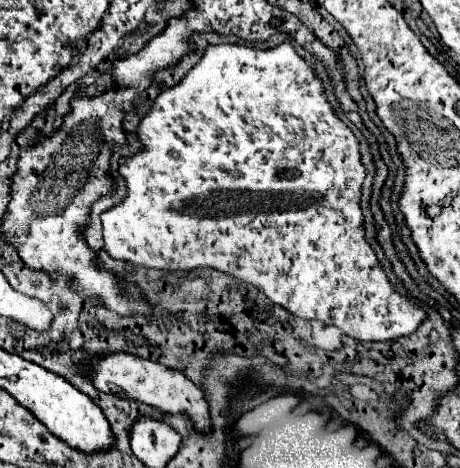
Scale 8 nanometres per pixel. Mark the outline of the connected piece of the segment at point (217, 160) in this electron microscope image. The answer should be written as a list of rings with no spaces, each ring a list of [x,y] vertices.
[[[281,43],[279,47],[259,51],[245,45],[213,45],[205,51],[203,59],[181,79],[179,85],[161,91],[155,99],[151,111],[143,117],[139,125],[139,139],[145,147],[143,153],[121,161],[121,175],[129,185],[129,195],[121,205],[105,211],[101,215],[103,221],[103,239],[105,249],[115,259],[129,261],[137,267],[153,267],[153,269],[171,269],[171,271],[187,271],[197,267],[211,267],[223,271],[239,281],[251,283],[259,287],[273,303],[285,307],[289,313],[309,319],[321,321],[325,325],[339,327],[345,335],[357,341],[389,341],[399,339],[403,335],[411,335],[417,325],[425,319],[425,311],[415,307],[407,297],[401,297],[393,291],[387,275],[383,273],[373,249],[365,241],[363,233],[363,217],[359,209],[361,183],[365,179],[365,169],[359,161],[359,141],[339,121],[323,95],[323,85],[313,73],[313,69],[295,53],[291,43]]]

